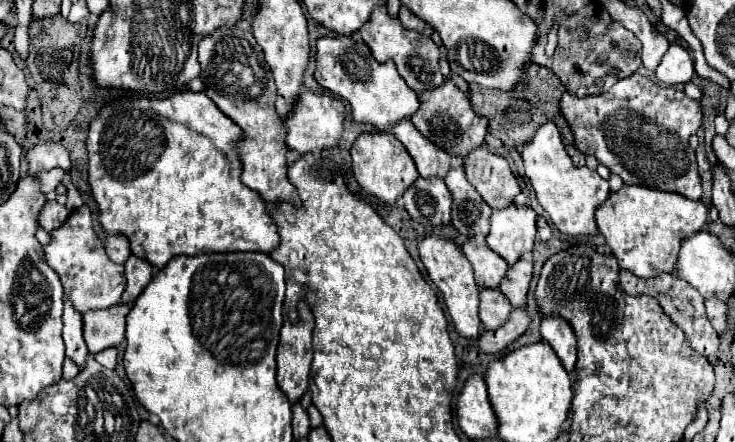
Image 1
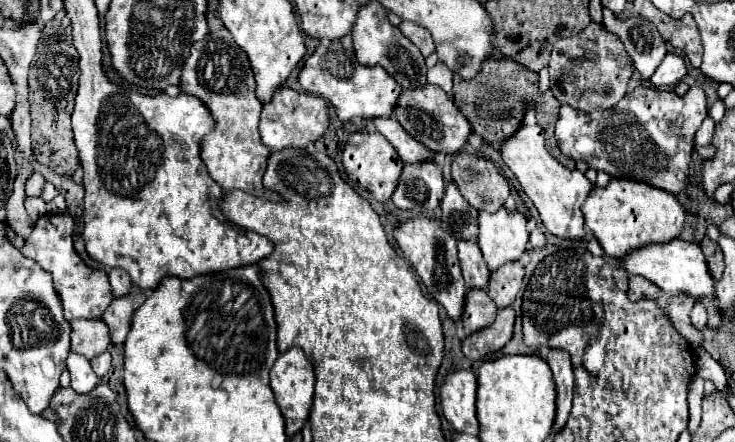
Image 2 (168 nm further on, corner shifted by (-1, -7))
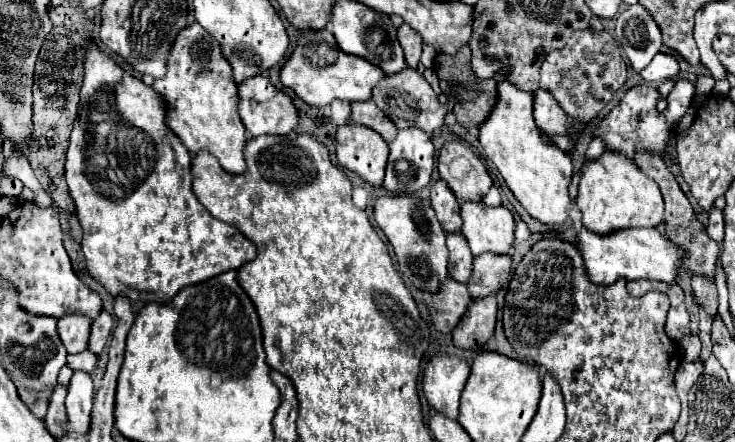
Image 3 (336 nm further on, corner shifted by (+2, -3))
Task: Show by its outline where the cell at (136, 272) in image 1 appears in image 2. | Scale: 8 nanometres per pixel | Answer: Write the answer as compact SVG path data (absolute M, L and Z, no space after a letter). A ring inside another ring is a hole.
M123 297L123 299L115 299L107 311L103 313L103 321L109 327L109 335L111 335L111 343L113 345L121 345L129 333L129 321L133 315L133 299L131 297Z

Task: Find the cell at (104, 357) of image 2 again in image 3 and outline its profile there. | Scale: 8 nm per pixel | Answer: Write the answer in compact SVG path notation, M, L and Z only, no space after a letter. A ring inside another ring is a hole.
M82 351L82 353L76 353L76 355L68 355L68 367L72 367L74 371L86 371L86 373L92 373L98 365L98 355L92 353L92 351Z

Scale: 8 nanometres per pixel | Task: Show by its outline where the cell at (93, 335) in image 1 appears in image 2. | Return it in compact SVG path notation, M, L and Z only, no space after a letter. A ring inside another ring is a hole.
M101 319L71 323L71 351L93 359L111 347L107 325Z

